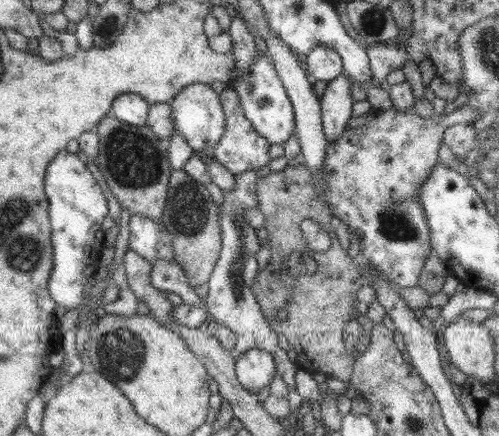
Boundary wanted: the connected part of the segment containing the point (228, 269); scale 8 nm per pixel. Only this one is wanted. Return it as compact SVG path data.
M253 169L240 174L234 174L235 185L230 192L224 192L222 210L219 211L219 226L221 229L222 248L216 266L209 278L209 290L203 300L207 310L213 316L213 320L227 326L237 338L232 354L234 360L242 356L244 352L258 348L268 352L276 363L277 372L282 377L288 388L295 388L296 365L293 354L280 348L274 332L266 317L263 315L261 305L254 297L254 284L258 276L258 252L263 247L256 228L242 219L242 214L249 208L259 208L259 202L255 195L257 180L260 178Z

